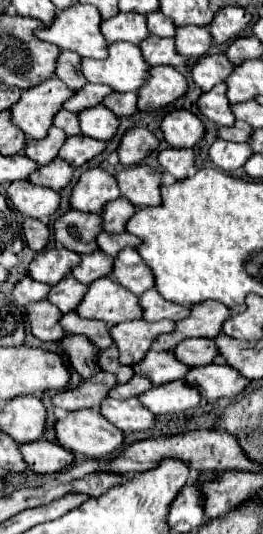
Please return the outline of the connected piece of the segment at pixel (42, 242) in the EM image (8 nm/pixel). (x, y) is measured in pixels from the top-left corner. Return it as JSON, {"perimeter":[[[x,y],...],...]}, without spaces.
{"perimeter":[[[24,219],[24,237],[26,237],[26,245],[38,253],[46,249],[50,243],[50,229],[40,219]]]}

